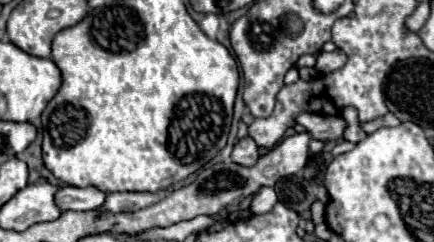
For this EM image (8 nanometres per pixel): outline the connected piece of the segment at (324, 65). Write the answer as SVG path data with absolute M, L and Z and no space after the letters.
M334 50L334 52L320 52L318 60L316 60L316 72L318 74L328 74L334 72L338 68L342 68L346 64L346 54L342 50Z

